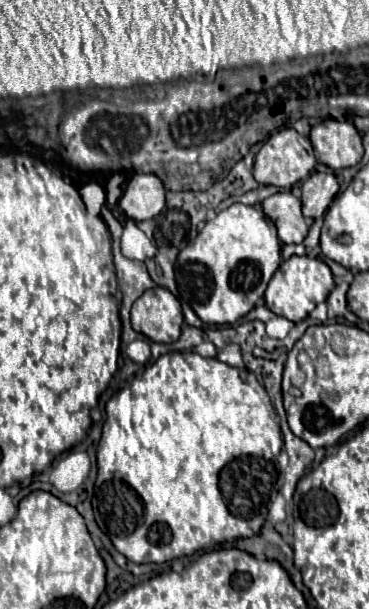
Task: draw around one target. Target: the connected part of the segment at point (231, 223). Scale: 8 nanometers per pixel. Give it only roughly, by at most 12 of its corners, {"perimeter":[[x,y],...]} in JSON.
{"perimeter":[[234,203],[176,261],[210,325],[244,317],[282,261],[274,223]]}

